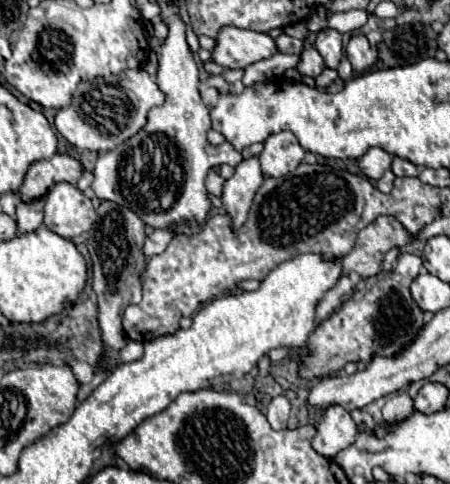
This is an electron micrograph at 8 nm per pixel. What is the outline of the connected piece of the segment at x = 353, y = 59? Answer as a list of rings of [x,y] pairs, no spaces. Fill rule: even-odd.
[[[355,34],[347,44],[347,58],[355,72],[363,72],[377,62],[377,48],[363,34]]]

